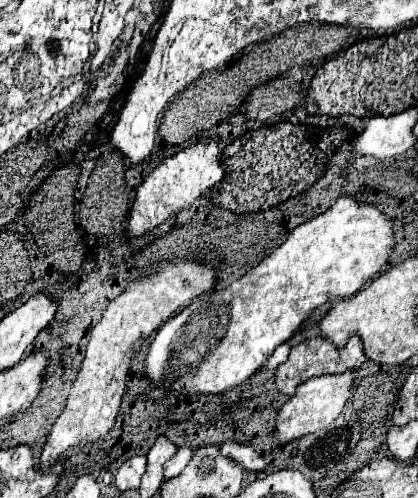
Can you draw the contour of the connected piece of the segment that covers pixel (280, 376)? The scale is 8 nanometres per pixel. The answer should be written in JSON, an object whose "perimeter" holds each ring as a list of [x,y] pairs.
{"perimeter":[[[352,335],[350,341],[344,347],[336,347],[332,341],[324,339],[324,337],[314,337],[314,339],[306,339],[300,345],[296,345],[290,355],[288,361],[282,363],[276,369],[276,387],[278,391],[286,393],[286,395],[294,395],[296,387],[300,383],[304,383],[310,377],[318,377],[318,375],[328,375],[328,373],[344,373],[348,369],[356,369],[362,365],[362,361],[366,361],[366,357],[362,357],[362,339],[358,335]]]}

